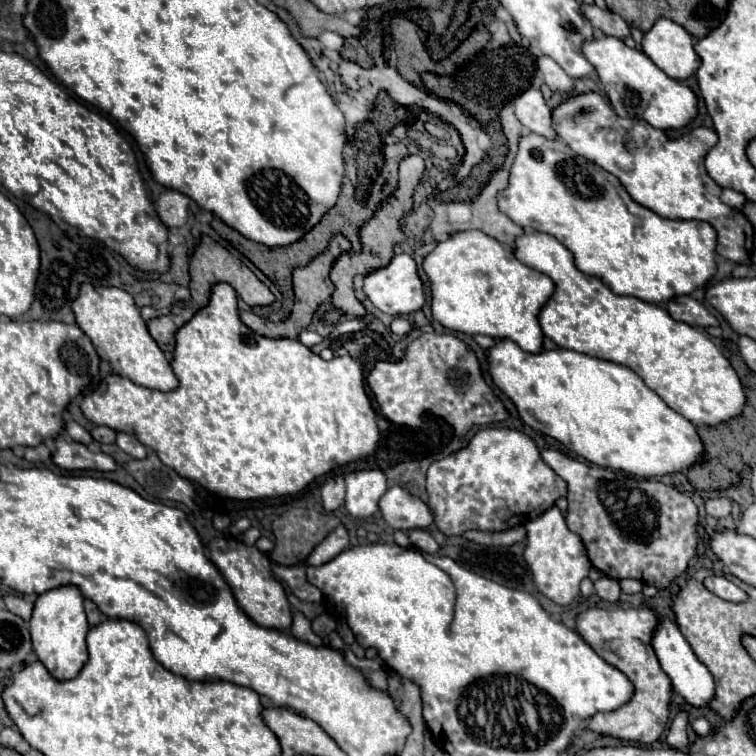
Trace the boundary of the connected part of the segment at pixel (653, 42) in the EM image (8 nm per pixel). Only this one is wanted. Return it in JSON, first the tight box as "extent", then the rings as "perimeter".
{"extent":[642,19,700,79],"perimeter":[[[658,19],[652,29],[648,29],[642,37],[642,51],[672,79],[686,79],[690,75],[696,73],[696,69],[700,67],[700,57],[696,55],[694,47],[692,47],[692,35],[680,27],[678,23],[670,21],[670,19]]]}

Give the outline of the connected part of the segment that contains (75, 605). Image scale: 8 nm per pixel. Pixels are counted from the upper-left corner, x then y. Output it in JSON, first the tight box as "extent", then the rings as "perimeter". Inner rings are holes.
{"extent":[30,585,90,679],"perimeter":[[[60,585],[36,597],[32,619],[30,619],[30,633],[32,645],[38,659],[46,665],[46,669],[56,679],[72,679],[82,669],[88,659],[86,651],[86,633],[90,629],[82,605],[84,597],[76,585]]]}

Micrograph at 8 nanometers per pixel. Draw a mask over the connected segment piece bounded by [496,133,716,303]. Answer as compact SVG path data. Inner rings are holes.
M536 133L522 135L510 167L508 187L496 195L496 201L498 209L524 231L540 231L556 237L572 251L574 265L582 273L600 277L616 295L632 295L648 303L666 303L676 295L690 295L716 273L716 231L712 225L706 221L664 219L656 215L636 203L612 173L604 177L604 171L596 163L576 155L560 139L546 139Z

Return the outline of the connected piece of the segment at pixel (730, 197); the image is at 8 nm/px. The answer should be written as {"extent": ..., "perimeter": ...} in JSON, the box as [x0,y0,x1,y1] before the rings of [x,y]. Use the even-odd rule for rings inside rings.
{"extent":[720,188,746,209],"perimeter":[[[729,188],[722,190],[720,199],[722,199],[722,202],[726,203],[728,206],[734,207],[735,209],[742,209],[746,201],[744,195]]]}

